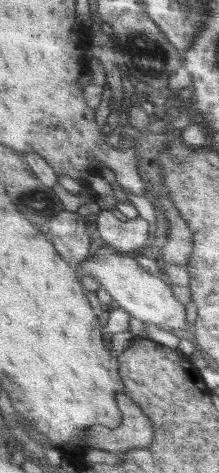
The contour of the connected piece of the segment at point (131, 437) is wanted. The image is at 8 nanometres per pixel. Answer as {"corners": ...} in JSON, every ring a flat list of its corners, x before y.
{"corners":[[123,393,117,395,116,401,122,415,121,423,114,428,88,427,86,444,118,454,128,449,147,447,154,438,154,429,149,425,150,419]]}

